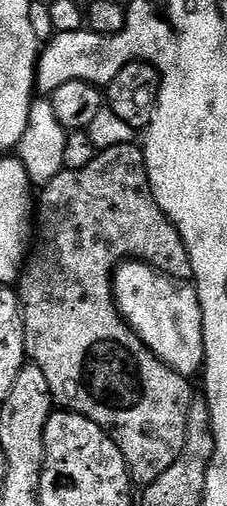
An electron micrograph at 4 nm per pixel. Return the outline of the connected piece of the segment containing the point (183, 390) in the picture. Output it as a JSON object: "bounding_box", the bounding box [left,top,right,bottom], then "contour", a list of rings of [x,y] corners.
{"bounding_box":[19,142,195,485],"contour":[[[136,142],[115,145],[114,147],[106,146],[104,149],[98,150],[91,165],[74,171],[63,169],[50,183],[44,184],[42,191],[45,192],[42,195],[40,192],[39,202],[35,207],[35,227],[37,230],[35,246],[28,256],[25,270],[21,273],[19,298],[21,319],[25,322],[25,353],[32,366],[43,369],[43,377],[47,377],[47,385],[51,385],[51,397],[54,404],[58,408],[74,411],[77,415],[95,421],[95,425],[99,425],[104,431],[109,432],[111,441],[115,441],[119,453],[123,453],[130,480],[137,485],[148,485],[159,481],[159,477],[163,477],[163,473],[167,473],[167,469],[171,469],[171,465],[175,465],[175,457],[179,457],[179,453],[183,453],[183,445],[187,441],[187,417],[191,413],[195,392],[193,392],[192,385],[189,384],[192,382],[186,376],[180,375],[175,369],[171,369],[163,361],[159,361],[155,357],[155,353],[151,353],[149,346],[129,328],[128,323],[117,312],[117,304],[113,301],[113,277],[117,268],[126,261],[148,263],[154,271],[160,271],[162,275],[168,275],[169,278],[178,281],[192,280],[193,270],[191,269],[191,257],[187,253],[187,245],[183,245],[183,237],[177,232],[176,225],[165,216],[163,209],[155,201],[145,164],[147,155],[146,152],[141,152],[137,146]]]}

